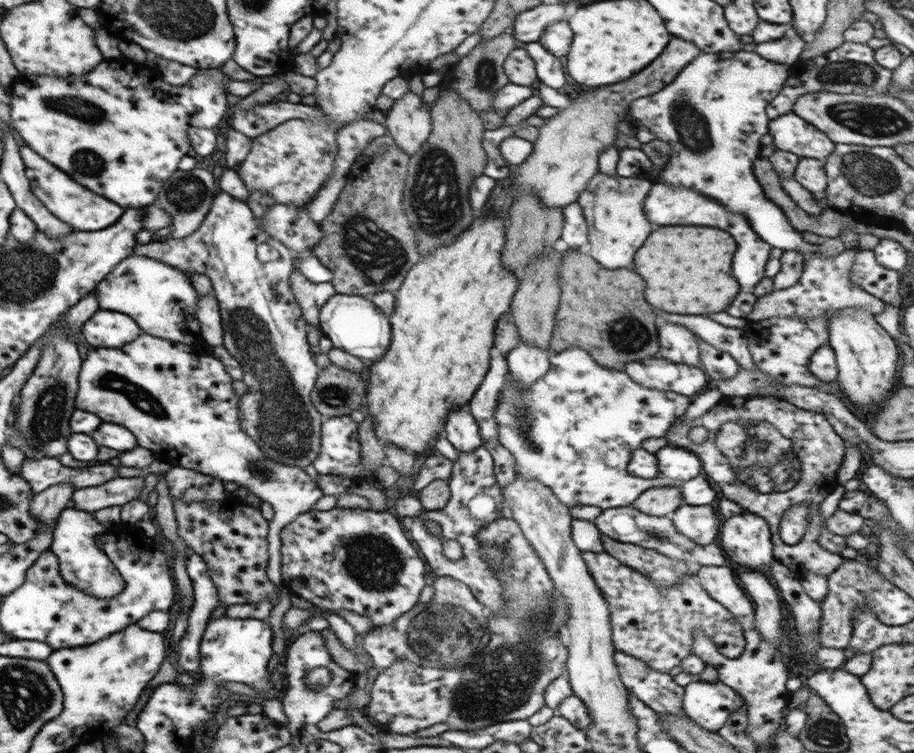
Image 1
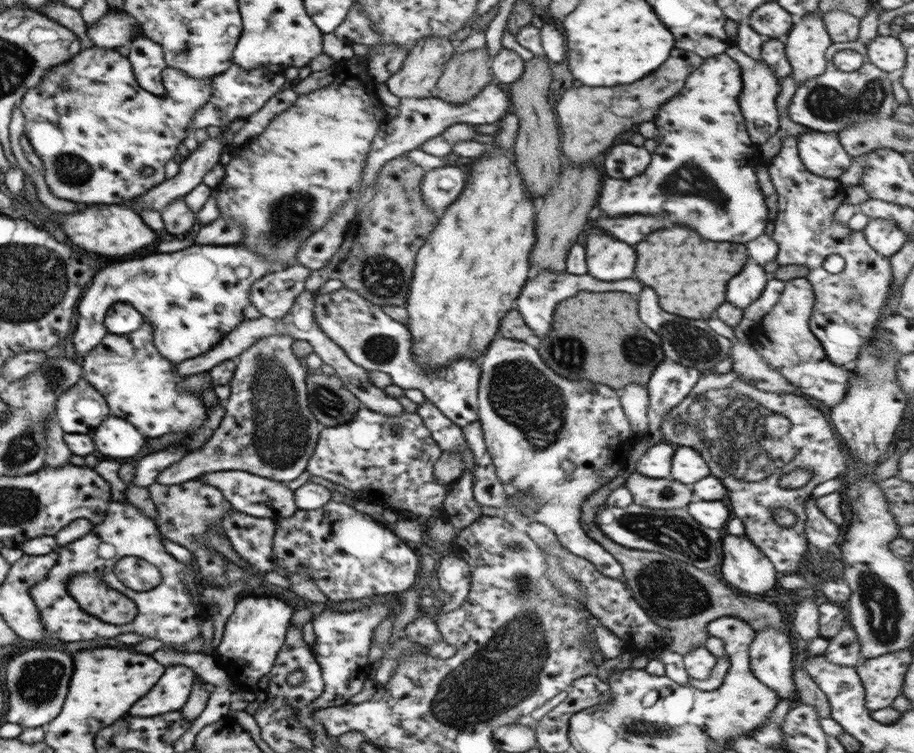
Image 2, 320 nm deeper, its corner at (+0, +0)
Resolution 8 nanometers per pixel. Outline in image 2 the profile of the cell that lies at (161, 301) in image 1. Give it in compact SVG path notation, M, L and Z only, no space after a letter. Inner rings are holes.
M192 245L173 253L113 259L92 276L90 287L85 288L77 299L77 320L75 330L70 334L71 344L82 356L97 346L107 333L103 324L104 312L114 302L122 302L142 314L142 319L152 330L153 346L163 358L174 364L194 358L213 348L244 319L243 308L250 304L248 296L252 284L263 275L283 268L284 264L269 262L264 256L251 253L240 245Z

